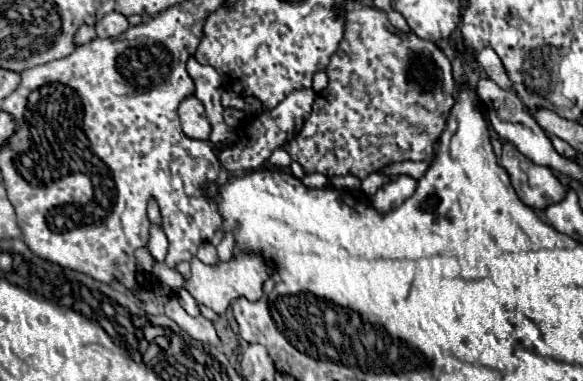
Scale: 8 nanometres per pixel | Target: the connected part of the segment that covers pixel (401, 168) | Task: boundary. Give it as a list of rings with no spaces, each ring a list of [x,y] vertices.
[[[402,161],[402,163],[392,163],[382,173],[386,175],[410,175],[414,179],[420,179],[426,169],[430,167],[430,161]]]

